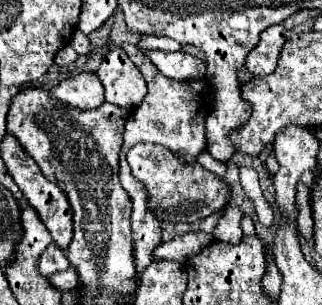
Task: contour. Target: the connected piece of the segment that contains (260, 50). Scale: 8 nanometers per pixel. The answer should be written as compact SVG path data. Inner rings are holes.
M282 24L270 26L260 34L260 42L250 50L246 58L246 66L254 76L270 74L272 68L276 68L278 54L282 50L282 44L286 42L286 28Z

